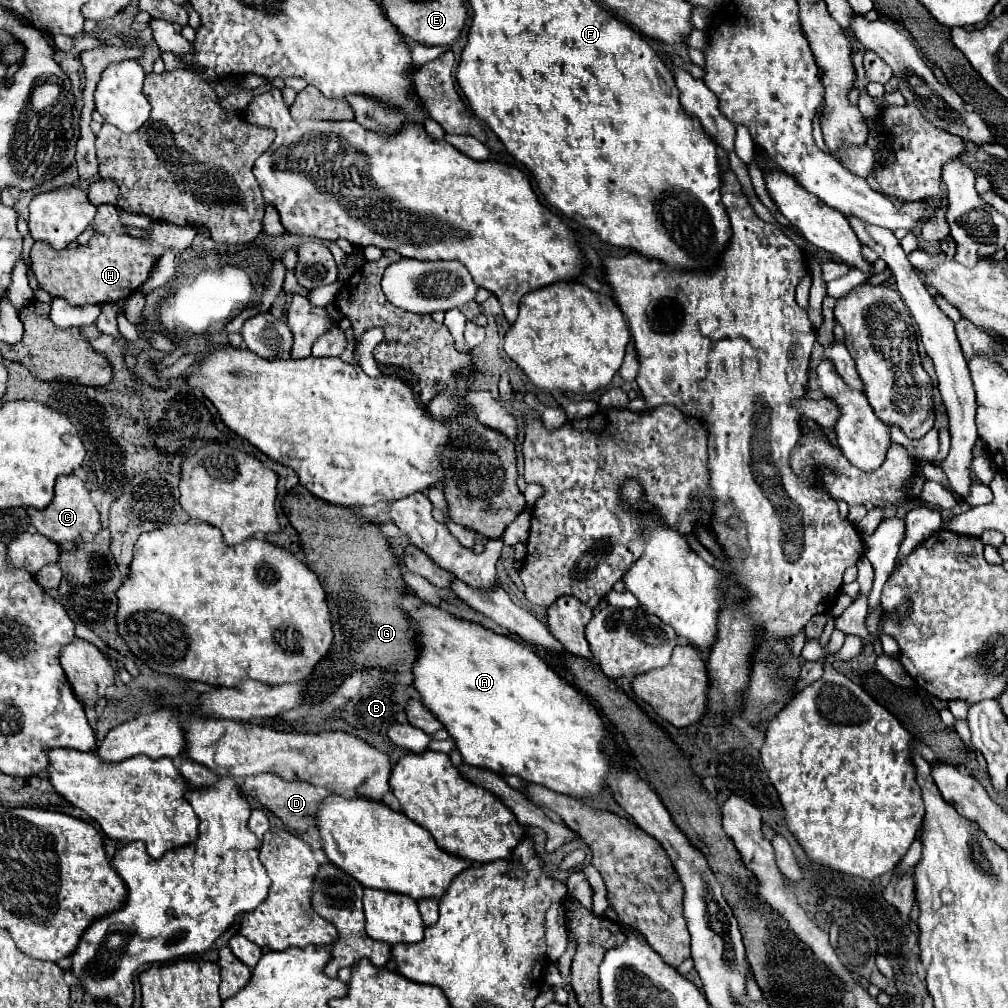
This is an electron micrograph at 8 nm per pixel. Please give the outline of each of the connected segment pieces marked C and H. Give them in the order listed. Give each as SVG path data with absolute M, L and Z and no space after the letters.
M75 474L69 476L59 476L57 484L55 484L55 498L53 502L45 508L45 510L37 510L37 508L27 508L29 520L35 526L35 530L43 536L47 536L49 540L63 544L63 542L75 542L83 532L91 532L97 534L101 530L101 522L99 522L99 512L95 508L95 504L91 502L89 490L85 488L85 482L81 482Z
M103 204L97 208L95 220L97 234L83 246L71 250L65 248L61 252L49 248L49 244L35 242L31 250L33 272L39 282L39 288L47 290L51 296L59 296L67 300L71 306L87 306L87 304L107 304L129 298L139 286L149 278L155 258L163 254L165 248L173 248L175 252L183 252L191 246L195 238L195 230L191 226L175 226L169 222L157 222L151 230L149 242L129 236L119 220L116 206Z

